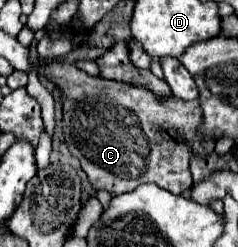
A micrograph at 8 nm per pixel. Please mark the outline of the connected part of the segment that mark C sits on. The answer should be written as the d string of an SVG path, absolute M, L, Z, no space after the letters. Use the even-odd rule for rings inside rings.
M60 61L42 65L38 71L46 73L62 91L68 149L80 159L82 169L96 189L120 195L142 183L156 183L176 195L186 195L190 191L190 159L208 157L214 151L214 141L202 143L198 135L194 135L202 119L202 109L196 99L184 101L174 95L158 97L146 87L92 77L76 65ZM146 137L150 141L148 157Z

